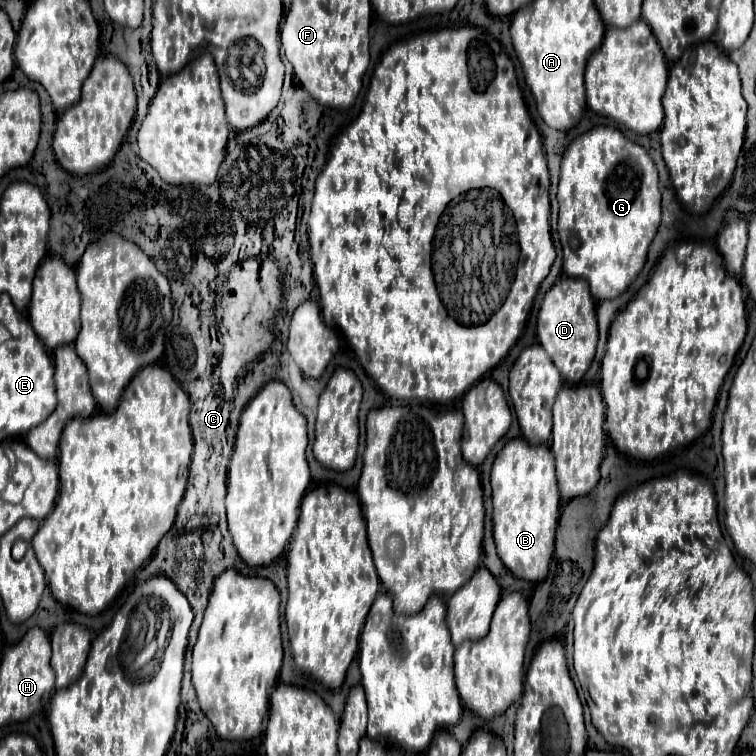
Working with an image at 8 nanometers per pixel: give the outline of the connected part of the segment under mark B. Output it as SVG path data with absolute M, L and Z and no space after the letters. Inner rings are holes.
M516 438L504 446L492 466L494 544L504 566L522 580L542 582L548 576L554 536L560 518L560 496L554 478L554 456L548 446L530 446Z

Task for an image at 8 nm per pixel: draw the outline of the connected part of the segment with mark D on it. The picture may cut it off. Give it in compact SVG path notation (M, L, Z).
M560 276L558 282L546 292L538 314L536 332L538 332L538 342L552 358L564 382L580 384L594 360L596 342L598 342L596 302L590 298L590 290L586 290L586 282L582 282L582 278Z

